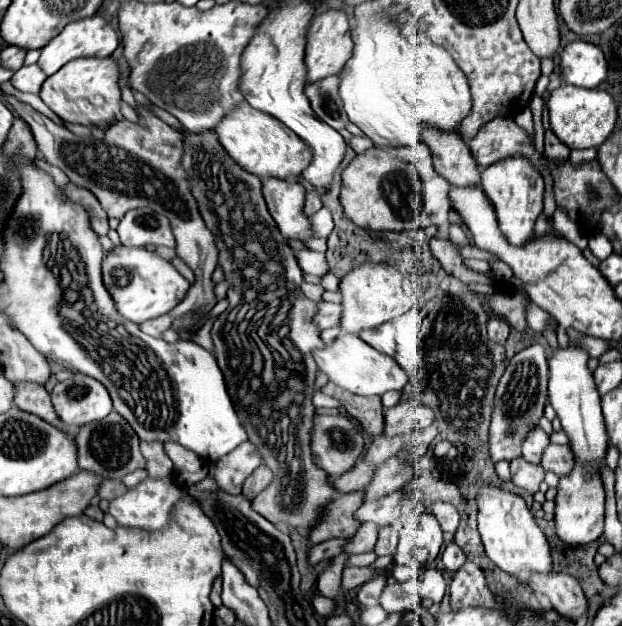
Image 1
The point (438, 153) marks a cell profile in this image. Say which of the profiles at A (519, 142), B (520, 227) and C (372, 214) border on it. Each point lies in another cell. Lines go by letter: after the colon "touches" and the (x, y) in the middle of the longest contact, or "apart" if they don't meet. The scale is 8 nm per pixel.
A: touches (473, 157)
B: touches (480, 177)
C: touches (436, 170)

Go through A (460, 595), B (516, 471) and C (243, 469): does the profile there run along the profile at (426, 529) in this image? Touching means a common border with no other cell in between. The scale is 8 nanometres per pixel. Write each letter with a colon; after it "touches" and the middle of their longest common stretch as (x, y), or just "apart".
A: apart
B: apart
C: apart

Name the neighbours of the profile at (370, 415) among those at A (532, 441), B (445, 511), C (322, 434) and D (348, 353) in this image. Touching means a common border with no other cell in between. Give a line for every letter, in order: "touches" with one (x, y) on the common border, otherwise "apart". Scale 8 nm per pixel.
A: apart
B: apart
C: touches (355, 420)
D: touches (352, 392)

